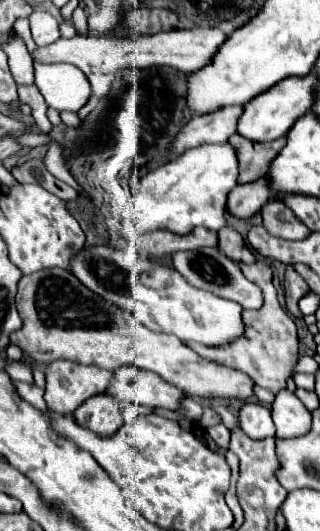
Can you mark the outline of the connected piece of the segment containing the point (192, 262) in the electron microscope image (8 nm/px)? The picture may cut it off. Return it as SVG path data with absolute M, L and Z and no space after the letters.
M202 247L198 251L176 251L172 253L172 265L174 269L194 287L216 293L218 297L230 299L240 303L244 309L260 309L262 307L262 291L258 285L248 281L242 271L216 247Z

